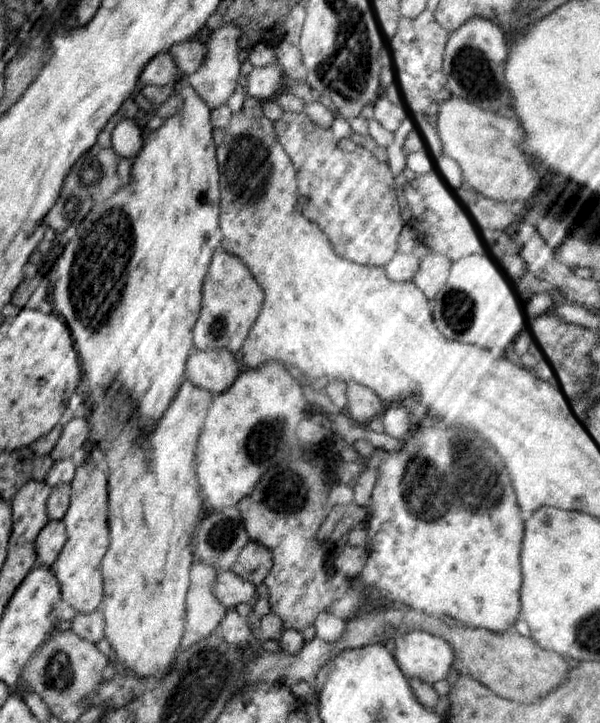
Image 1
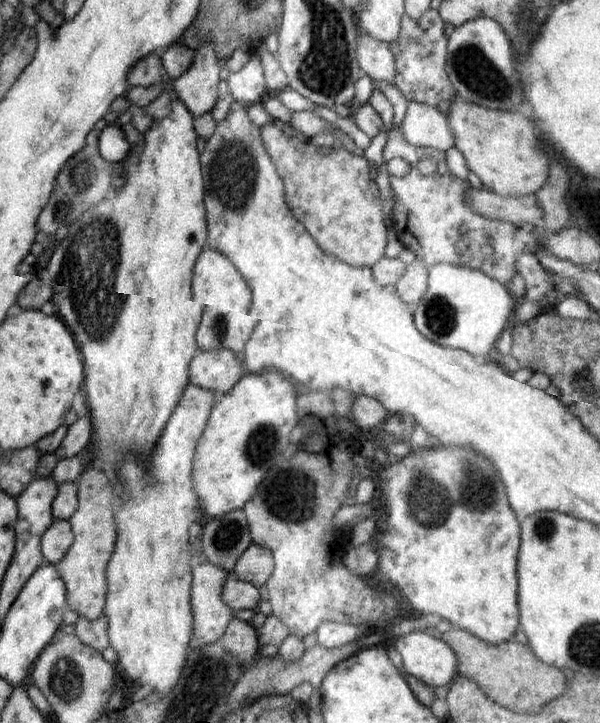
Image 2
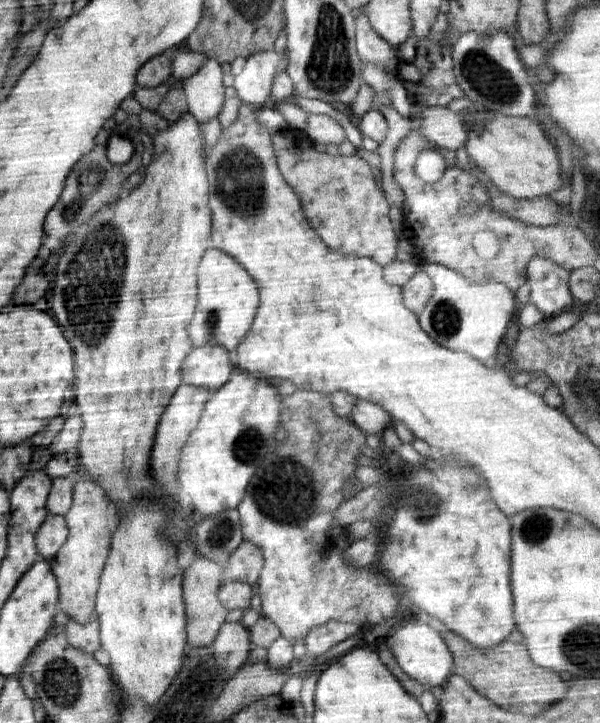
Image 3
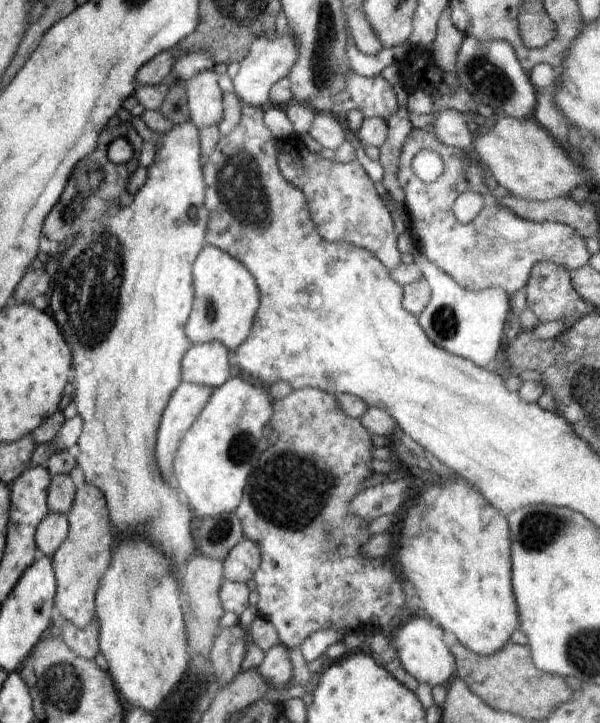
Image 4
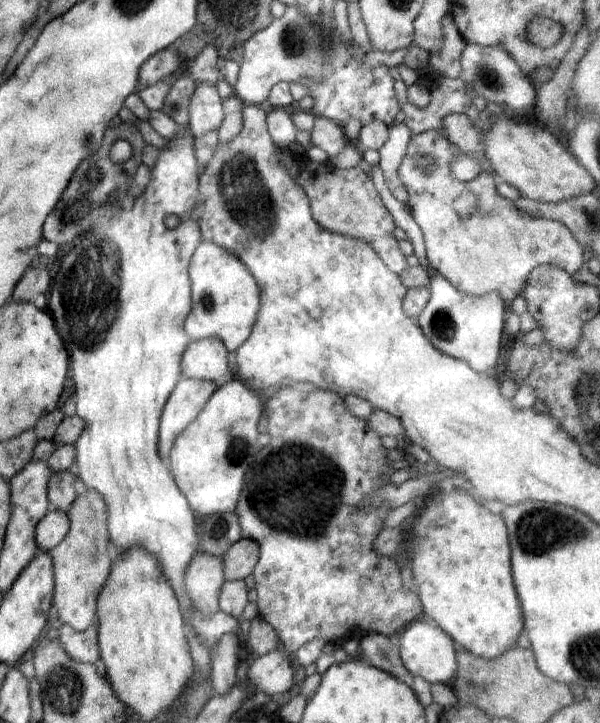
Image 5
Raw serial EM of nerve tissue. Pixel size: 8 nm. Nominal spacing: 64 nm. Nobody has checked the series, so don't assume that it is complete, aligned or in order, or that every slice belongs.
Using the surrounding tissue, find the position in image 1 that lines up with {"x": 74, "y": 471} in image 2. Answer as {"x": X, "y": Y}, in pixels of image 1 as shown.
{"x": 69, "y": 469}

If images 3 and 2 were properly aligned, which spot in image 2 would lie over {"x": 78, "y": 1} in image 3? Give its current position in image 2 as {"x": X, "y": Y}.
{"x": 71, "y": 0}

